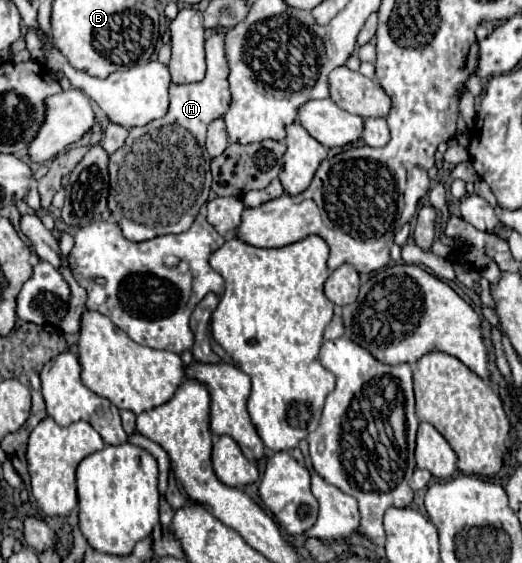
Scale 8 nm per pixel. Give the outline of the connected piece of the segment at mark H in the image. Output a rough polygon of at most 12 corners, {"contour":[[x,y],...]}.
{"contour":[[223,33],[207,73],[109,157],[109,209],[147,241],[211,191],[207,125],[231,103]]}

